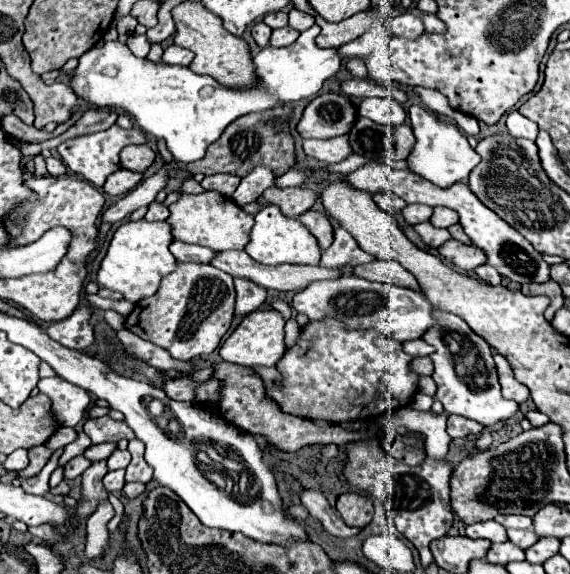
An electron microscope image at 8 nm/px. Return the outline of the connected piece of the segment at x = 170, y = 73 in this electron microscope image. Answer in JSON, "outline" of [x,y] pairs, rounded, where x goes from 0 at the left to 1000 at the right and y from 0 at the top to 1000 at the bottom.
{"outline":[[[547,45],[509,80],[467,80],[456,87],[446,98],[449,146],[428,153],[396,153],[372,132],[351,132],[323,115],[270,111],[256,101],[239,101],[225,80],[207,70],[186,73],[179,84],[158,84],[140,101],[130,132],[123,132],[123,153],[168,188],[200,185],[218,192],[239,206],[239,216],[253,230],[291,247],[291,258],[305,268],[305,282],[333,286],[351,279],[361,258],[379,247],[414,206],[558,164],[565,146],[582,136],[604,108],[589,84],[554,80],[558,59],[561,45]]]}

